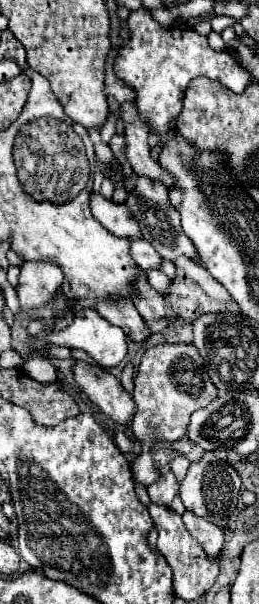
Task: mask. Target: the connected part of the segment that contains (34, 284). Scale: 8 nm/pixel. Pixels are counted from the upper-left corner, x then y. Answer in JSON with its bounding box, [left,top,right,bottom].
[17,262,63,314]

